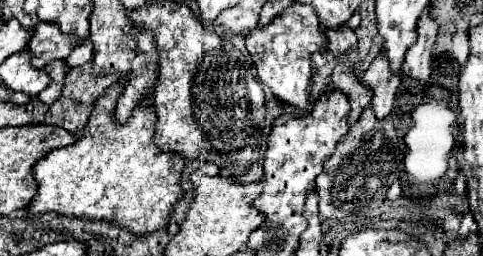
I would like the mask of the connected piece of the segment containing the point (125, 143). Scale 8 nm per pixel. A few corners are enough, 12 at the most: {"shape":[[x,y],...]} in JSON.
{"shape":[[148,100],[34,164],[30,220],[56,212],[134,236],[168,224],[184,158],[156,148]]}

